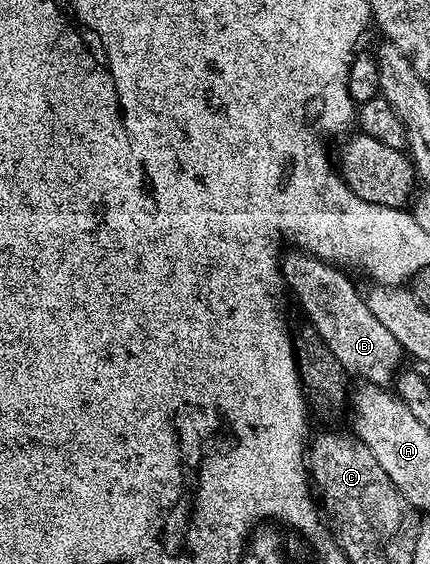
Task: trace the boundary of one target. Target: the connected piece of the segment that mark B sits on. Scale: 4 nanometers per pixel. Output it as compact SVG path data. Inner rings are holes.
M293 252L285 255L280 269L285 285L290 286L292 293L298 297L304 313L310 317L309 325L322 337L322 342L340 360L347 375L354 374L363 383L389 387L399 373L404 351L402 345L368 312L365 297L350 283L349 273L339 267L323 262L321 258L313 257L305 252Z

